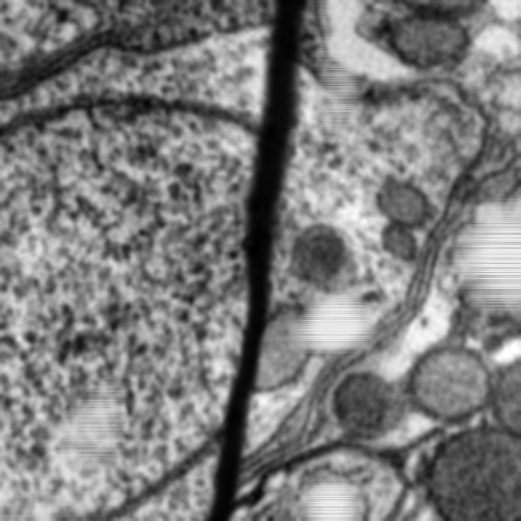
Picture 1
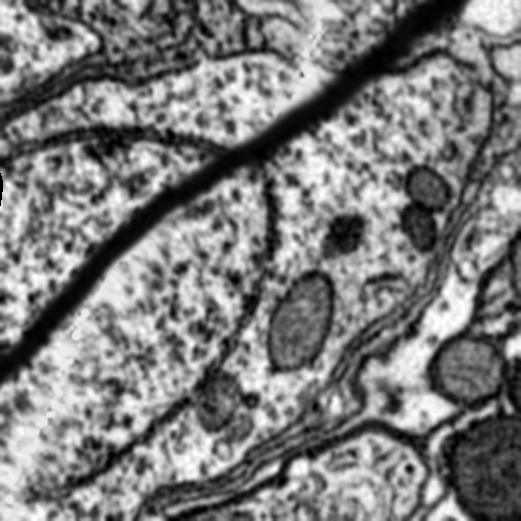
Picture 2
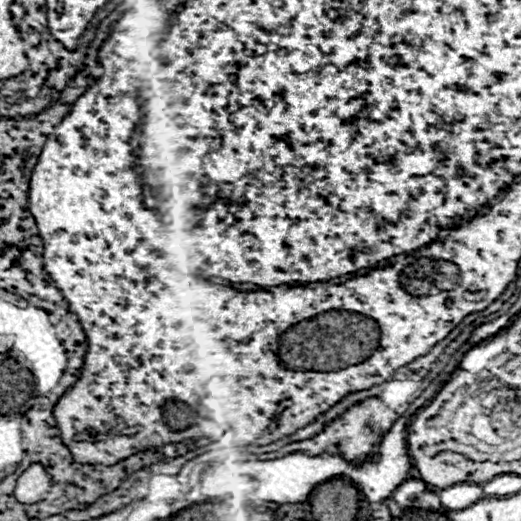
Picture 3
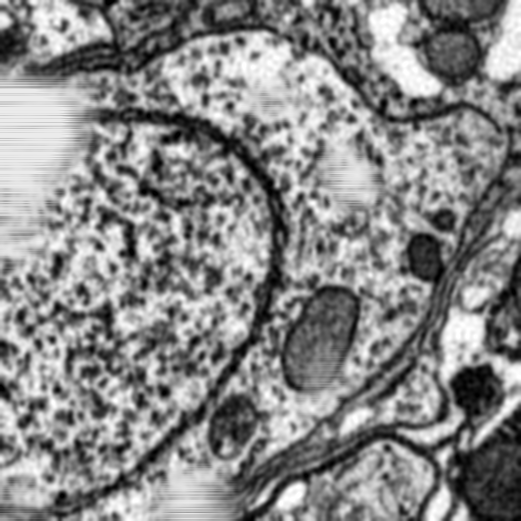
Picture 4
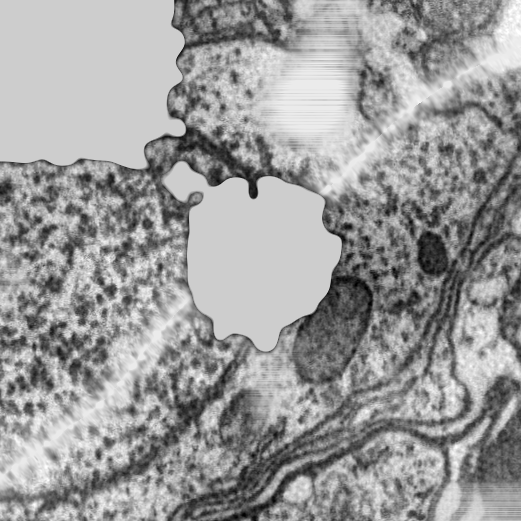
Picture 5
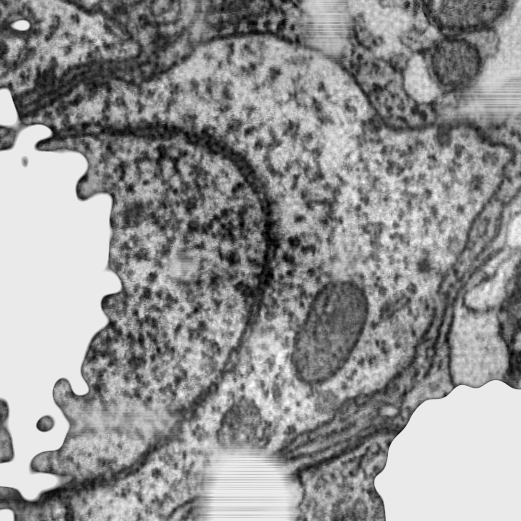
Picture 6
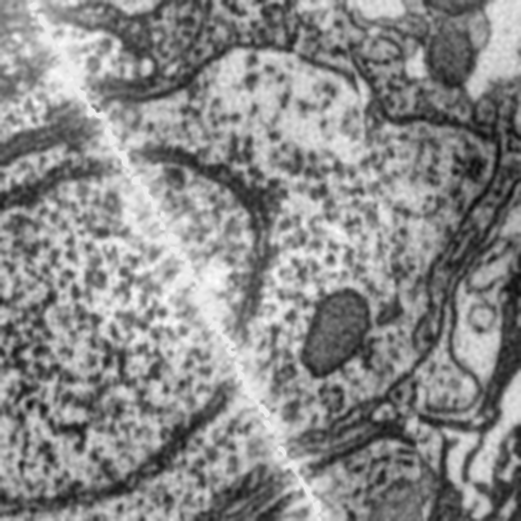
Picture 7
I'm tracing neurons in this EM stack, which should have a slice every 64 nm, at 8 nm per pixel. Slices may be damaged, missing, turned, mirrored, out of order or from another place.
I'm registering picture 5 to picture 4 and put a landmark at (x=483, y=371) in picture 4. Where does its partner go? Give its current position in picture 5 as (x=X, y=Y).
(x=490, y=365)

